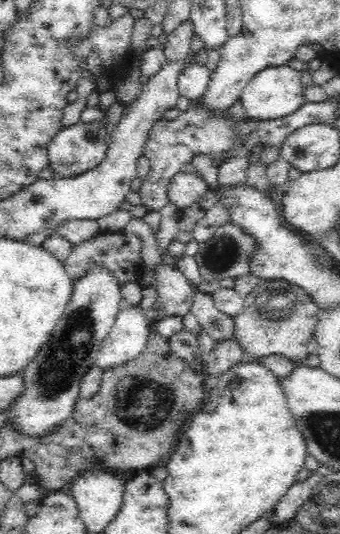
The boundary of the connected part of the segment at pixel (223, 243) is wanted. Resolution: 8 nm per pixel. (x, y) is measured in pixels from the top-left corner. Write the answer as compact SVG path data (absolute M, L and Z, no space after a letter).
M228 221L221 224L206 242L199 245L199 250L194 258L199 272L205 280L237 279L238 276L252 273L252 264L258 258L258 250L260 250L258 237L252 235L242 225Z

